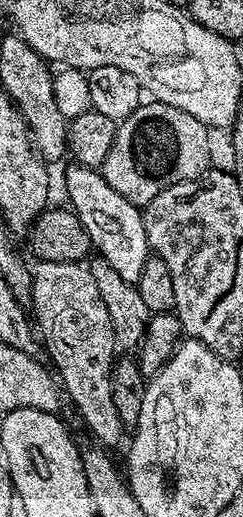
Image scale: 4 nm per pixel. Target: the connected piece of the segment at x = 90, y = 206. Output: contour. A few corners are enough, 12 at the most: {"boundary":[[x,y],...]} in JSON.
{"boundary":[[72,163],[67,196],[94,251],[125,282],[149,249],[143,213],[102,171]]}

